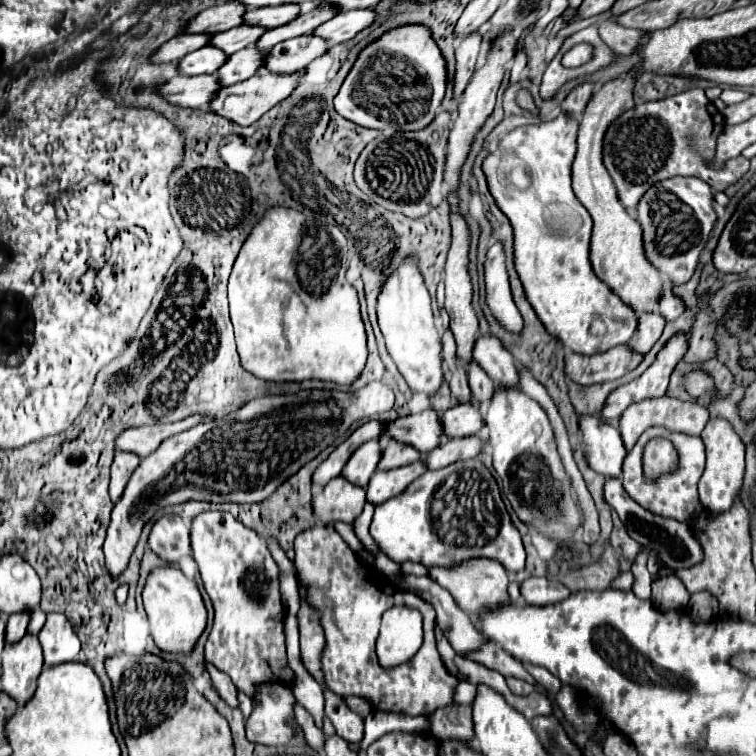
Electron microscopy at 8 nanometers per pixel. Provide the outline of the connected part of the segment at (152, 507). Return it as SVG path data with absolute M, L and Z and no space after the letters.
M373 381L359 391L303 389L295 395L265 395L245 403L227 417L217 417L207 423L201 423L207 415L195 415L169 425L125 429L117 437L117 453L111 465L109 497L113 503L117 503L117 499L121 501L111 513L111 525L103 545L107 571L117 579L127 569L143 525L153 519L159 507L169 507L189 499L213 503L263 501L287 477L327 449L337 435L343 435L355 421L389 411L393 401L393 391L387 385Z

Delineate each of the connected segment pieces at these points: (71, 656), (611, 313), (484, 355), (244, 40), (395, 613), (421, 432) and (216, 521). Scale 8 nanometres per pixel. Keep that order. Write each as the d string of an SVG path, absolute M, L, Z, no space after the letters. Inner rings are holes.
M61 613L47 615L47 623L39 633L39 641L43 647L47 667L75 661L81 649L79 637L75 635L69 619Z
M561 113L555 121L513 129L499 141L499 149L483 161L483 171L487 175L491 195L515 229L515 269L521 277L529 303L537 311L545 329L565 347L573 349L575 353L595 355L611 349L613 345L629 341L637 329L637 315L593 273L589 261L593 221L571 189L571 163L575 159L577 127L579 123L575 119ZM593 319L601 319L605 323L607 329L603 335L589 333Z
M479 335L473 345L473 359L487 371L499 385L519 385L519 371L513 355L503 347L503 343L493 335Z
M239 25L229 31L217 33L211 39L211 43L213 43L213 47L219 47L227 55L233 55L235 51L241 51L241 49L257 43L257 37L261 37L261 33L265 33L265 31L267 31L265 27L257 27L257 25Z
M391 607L383 613L377 637L377 659L385 669L409 661L421 645L421 613L411 607Z
M431 407L419 415L407 415L391 421L387 431L389 437L409 443L421 453L429 453L429 449L435 449L445 439L441 419Z
M203 511L191 521L191 549L215 609L213 627L205 643L205 659L227 673L235 687L249 697L257 691L259 681L291 683L293 671L287 667L285 655L285 609L279 593L279 567L265 541L231 513Z

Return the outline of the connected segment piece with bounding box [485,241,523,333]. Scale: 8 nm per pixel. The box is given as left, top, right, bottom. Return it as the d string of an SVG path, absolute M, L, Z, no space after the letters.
M497 241L487 253L485 283L487 283L487 305L493 311L493 315L505 329L509 329L511 333L519 333L523 329L523 319L511 295L509 275L505 269L505 251L501 241Z

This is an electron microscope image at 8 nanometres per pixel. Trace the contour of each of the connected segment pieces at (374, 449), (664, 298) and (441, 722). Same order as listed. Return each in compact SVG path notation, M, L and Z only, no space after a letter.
M367 441L353 453L341 475L359 487L365 487L369 483L369 477L375 473L379 459L381 459L379 441Z
M665 279L663 283L663 291L661 291L661 297L659 297L659 313L667 319L667 321L675 321L681 315L685 313L685 303L683 299L675 293L673 289L673 283L669 279Z
M447 705L427 715L431 723L431 733L437 739L473 739L473 721L469 705Z

